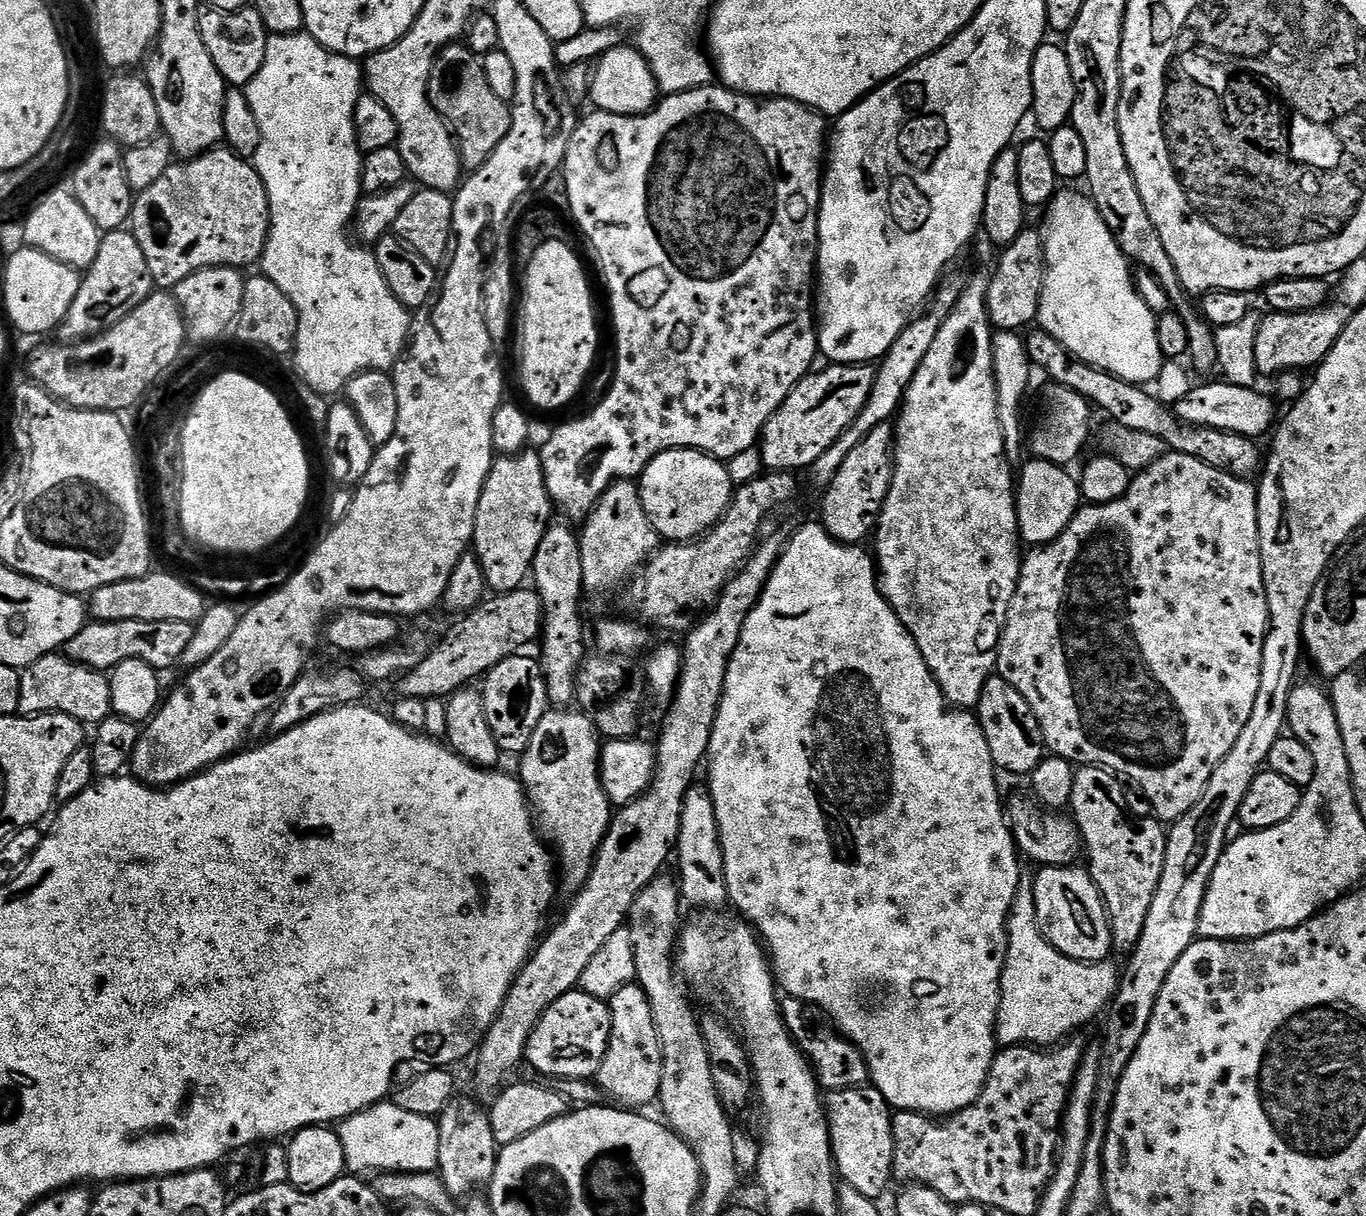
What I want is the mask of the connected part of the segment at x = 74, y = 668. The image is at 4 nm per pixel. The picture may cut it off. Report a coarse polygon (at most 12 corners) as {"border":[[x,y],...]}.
{"border":[[63,654],[21,671],[19,715],[113,715],[109,677]]}

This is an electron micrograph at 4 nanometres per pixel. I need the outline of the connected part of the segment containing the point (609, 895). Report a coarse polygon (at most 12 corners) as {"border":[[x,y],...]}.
{"border":[[785,537],[759,541],[687,633],[652,785],[586,882],[474,1053],[477,1101],[673,859],[728,663]]}

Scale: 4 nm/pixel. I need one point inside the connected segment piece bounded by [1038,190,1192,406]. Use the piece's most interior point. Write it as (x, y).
(1089, 302)

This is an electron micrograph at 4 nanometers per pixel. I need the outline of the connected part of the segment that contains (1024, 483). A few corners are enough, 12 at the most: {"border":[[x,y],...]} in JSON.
{"border":[[1029,459],[1015,481],[1025,545],[1054,542],[1076,517],[1067,467]]}

